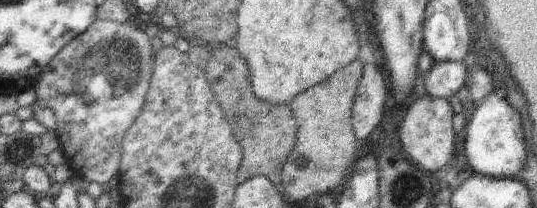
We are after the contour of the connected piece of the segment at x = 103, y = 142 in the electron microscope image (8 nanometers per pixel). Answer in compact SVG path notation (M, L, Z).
M132 19L123 23L117 23L111 20L95 20L91 25L87 26L87 31L78 35L73 41L70 41L57 55L43 68L43 71L35 78L36 100L37 105L41 107L53 109L57 118L56 131L60 137L60 149L64 152L64 157L67 159L68 165L73 170L75 177L84 178L87 182L97 182L99 184L107 184L109 179L117 175L120 159L121 159L121 141L125 137L125 133L141 113L143 107L154 65L156 55L153 54L153 47L146 32L137 28L133 24Z

